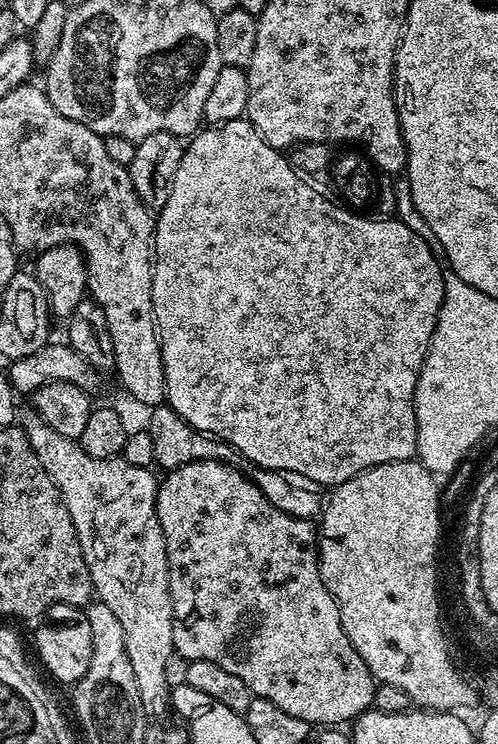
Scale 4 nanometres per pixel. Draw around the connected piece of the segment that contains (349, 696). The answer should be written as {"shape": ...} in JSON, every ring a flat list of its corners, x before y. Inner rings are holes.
{"shape":[[220,458,192,460,189,464,171,469,165,476,168,477,159,481,156,490,156,517,162,526,168,555,168,589,172,599,175,655,182,656,187,661,218,662,222,670,238,674,238,678,250,686,253,697,266,698,274,702,274,706,282,706,286,714,294,714,294,718,302,718,313,726,340,726,345,723,343,720,355,721,357,716,369,711,374,704,374,677,344,632,340,608,320,577,320,558,316,549,318,532,313,521,302,516,291,516,274,507,251,478,245,473,243,476,242,473,235,472,230,465,223,464]]}

